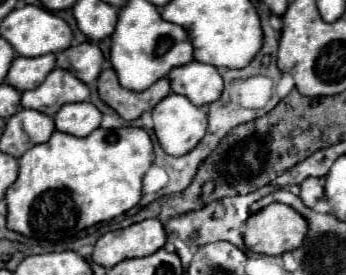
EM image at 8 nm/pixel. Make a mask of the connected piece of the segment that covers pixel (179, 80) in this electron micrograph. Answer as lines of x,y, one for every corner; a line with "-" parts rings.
196,60
170,70
168,80
172,92
186,96
194,106
210,104
222,94
222,78
218,70

